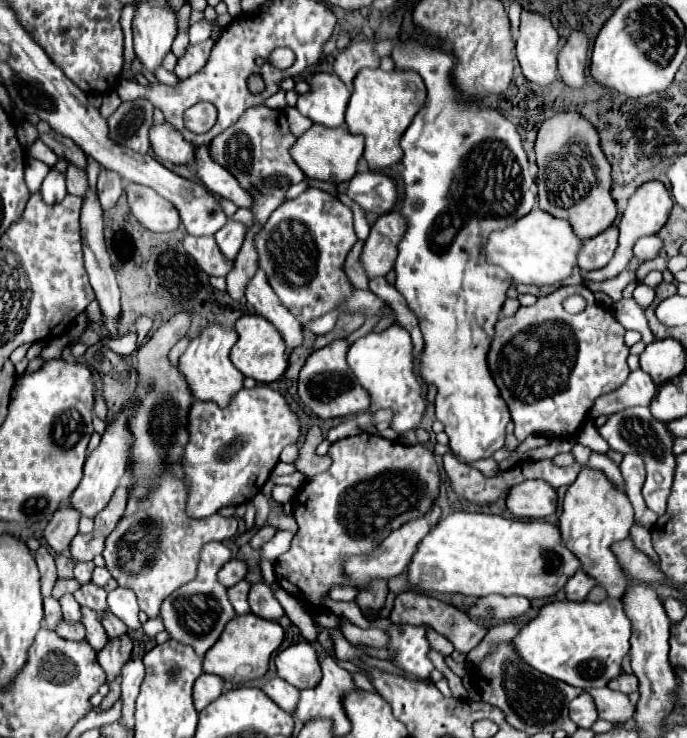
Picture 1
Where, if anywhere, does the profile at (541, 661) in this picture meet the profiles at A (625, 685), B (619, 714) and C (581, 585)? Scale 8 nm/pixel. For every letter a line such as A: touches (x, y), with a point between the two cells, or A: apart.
A: touches (613, 678)
B: touches (595, 686)
C: touches (574, 601)

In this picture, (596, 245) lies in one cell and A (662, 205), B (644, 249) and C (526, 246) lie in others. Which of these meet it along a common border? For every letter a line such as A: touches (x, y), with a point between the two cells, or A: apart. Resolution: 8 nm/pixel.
A: touches (611, 257)
B: apart
C: touches (577, 252)

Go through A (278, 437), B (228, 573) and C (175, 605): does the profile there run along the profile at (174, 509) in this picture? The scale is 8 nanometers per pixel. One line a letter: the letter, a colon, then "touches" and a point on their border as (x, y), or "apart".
A: touches (194, 516)
B: apart
C: touches (196, 574)

